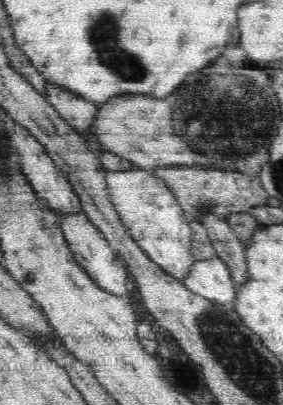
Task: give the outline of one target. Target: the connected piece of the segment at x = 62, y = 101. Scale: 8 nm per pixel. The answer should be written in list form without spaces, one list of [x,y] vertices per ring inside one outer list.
[[[46,82],[44,96],[71,127],[87,138],[95,152],[104,151],[96,142],[94,134],[90,134],[90,128],[97,112],[94,102],[68,91],[65,87],[49,82]]]

